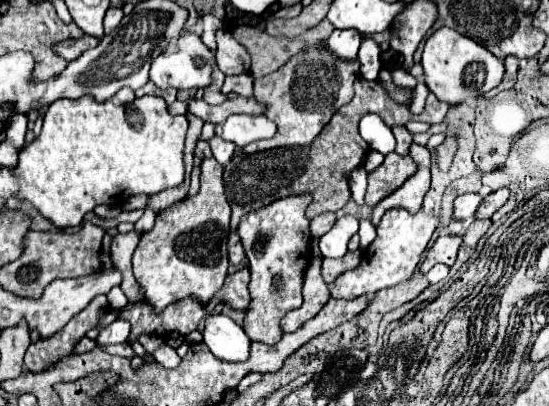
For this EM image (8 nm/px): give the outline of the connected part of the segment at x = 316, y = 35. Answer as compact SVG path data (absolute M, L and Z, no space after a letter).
M326 17L306 33L286 39L286 37L270 37L264 31L264 21L256 27L238 27L232 31L232 35L250 51L252 55L252 75L264 77L274 73L282 67L282 61L296 55L298 51L306 49L308 45L314 45L320 39L328 39L334 31L330 21Z

